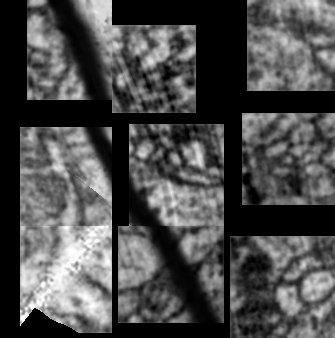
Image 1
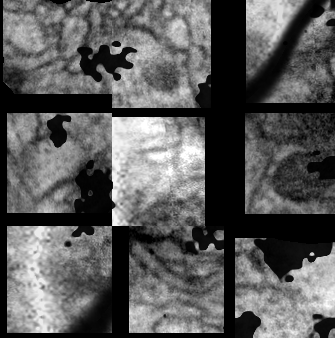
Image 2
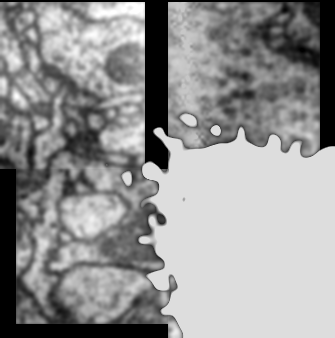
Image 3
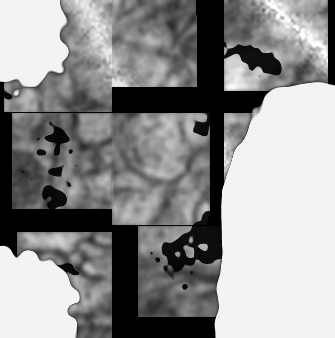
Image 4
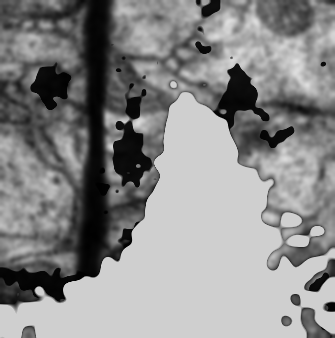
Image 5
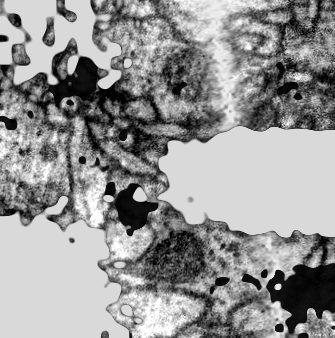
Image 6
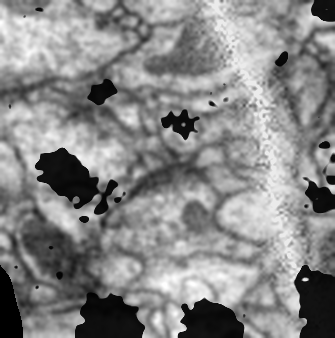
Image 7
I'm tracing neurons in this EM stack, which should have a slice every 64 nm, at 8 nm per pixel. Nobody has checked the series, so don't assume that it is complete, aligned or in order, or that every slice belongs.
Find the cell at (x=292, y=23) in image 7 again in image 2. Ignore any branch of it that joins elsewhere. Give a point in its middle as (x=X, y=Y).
(x=24, y=32)

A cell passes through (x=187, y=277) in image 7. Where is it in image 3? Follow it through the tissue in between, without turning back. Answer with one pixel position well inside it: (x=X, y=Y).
(x=95, y=296)

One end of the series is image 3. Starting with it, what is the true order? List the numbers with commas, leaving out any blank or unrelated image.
3, 1, 2, 6, 4, 5, 7

